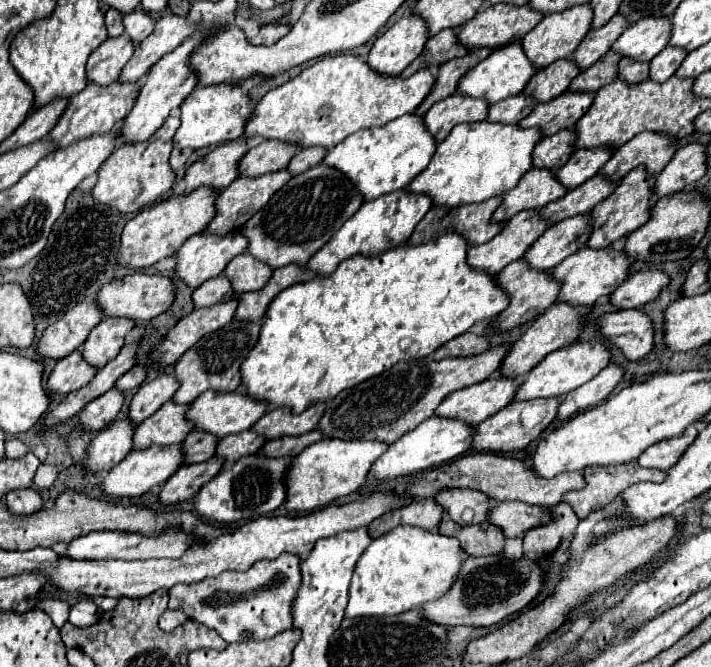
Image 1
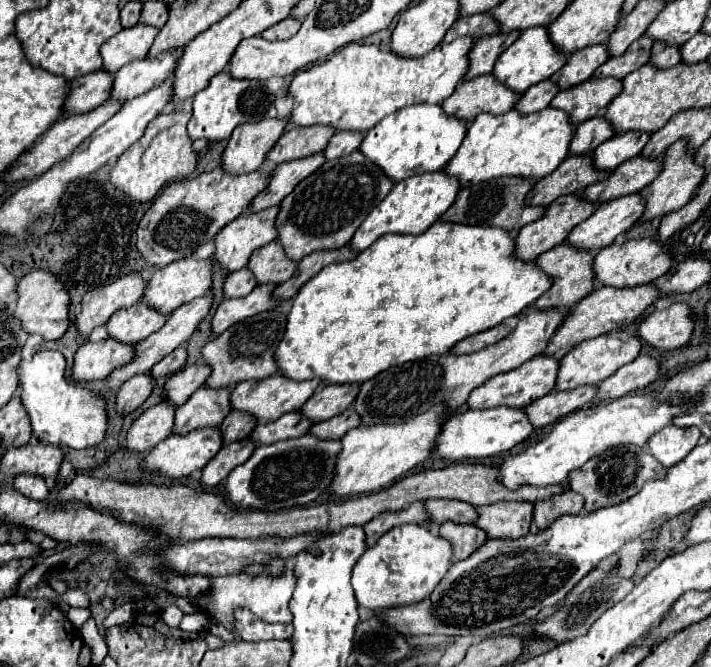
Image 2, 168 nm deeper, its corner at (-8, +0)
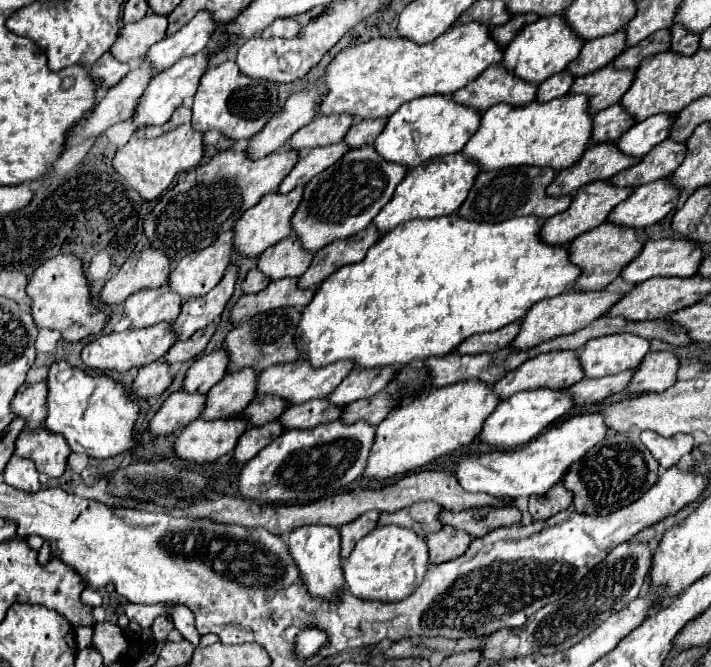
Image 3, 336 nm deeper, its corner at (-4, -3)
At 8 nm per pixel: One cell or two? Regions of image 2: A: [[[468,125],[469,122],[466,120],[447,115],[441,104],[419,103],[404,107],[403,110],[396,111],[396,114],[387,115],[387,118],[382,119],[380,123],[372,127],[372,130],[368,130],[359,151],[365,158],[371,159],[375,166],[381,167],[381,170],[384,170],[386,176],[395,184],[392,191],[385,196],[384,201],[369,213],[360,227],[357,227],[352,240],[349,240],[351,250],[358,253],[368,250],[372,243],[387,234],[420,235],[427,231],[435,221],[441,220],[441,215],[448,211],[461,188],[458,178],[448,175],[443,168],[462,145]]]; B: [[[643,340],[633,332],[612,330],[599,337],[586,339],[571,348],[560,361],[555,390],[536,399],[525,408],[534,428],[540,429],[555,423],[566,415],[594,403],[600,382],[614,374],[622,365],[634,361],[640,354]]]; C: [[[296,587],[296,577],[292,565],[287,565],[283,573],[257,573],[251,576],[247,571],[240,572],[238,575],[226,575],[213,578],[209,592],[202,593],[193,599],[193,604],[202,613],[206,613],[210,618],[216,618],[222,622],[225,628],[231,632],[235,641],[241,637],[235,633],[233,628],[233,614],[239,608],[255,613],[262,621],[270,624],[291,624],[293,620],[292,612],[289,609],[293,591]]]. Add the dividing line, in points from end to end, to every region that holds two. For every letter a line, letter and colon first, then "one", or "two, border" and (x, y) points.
A: two, border (442, 169), (414, 174), (395, 182)
B: two, border (598, 384), (580, 384), (570, 389), (555, 390)
C: one

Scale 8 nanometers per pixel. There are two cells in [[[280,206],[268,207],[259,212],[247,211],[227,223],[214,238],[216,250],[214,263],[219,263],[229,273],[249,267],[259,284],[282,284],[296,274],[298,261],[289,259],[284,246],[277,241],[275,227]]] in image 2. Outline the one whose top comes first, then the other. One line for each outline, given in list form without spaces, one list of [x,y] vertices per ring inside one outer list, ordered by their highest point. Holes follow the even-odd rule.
[[[275,205],[259,212],[247,211],[230,221],[230,223],[227,223],[214,238],[216,246],[214,263],[219,263],[229,273],[247,267],[250,257],[256,249],[260,249],[267,243],[277,240],[278,230],[275,227],[275,222],[279,209],[280,206]]]
[[[275,240],[256,249],[247,266],[259,284],[282,284],[296,274],[298,261],[289,259],[284,246]]]

